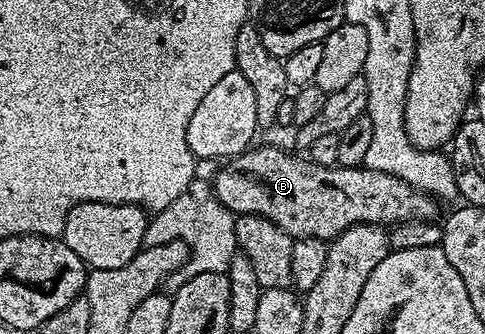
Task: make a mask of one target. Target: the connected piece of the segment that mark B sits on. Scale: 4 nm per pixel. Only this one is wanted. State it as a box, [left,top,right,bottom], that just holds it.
[213,146,440,242]

